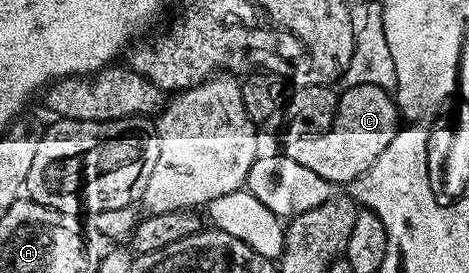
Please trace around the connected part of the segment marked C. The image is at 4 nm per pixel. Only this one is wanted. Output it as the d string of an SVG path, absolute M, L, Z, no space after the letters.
M354 86L344 88L336 102L336 117L326 132L310 135L306 138L294 138L294 142L283 145L283 155L289 160L299 162L314 170L321 178L326 178L337 186L347 186L351 180L357 180L374 162L378 154L390 146L396 133L402 127L400 112L393 93L378 86Z

